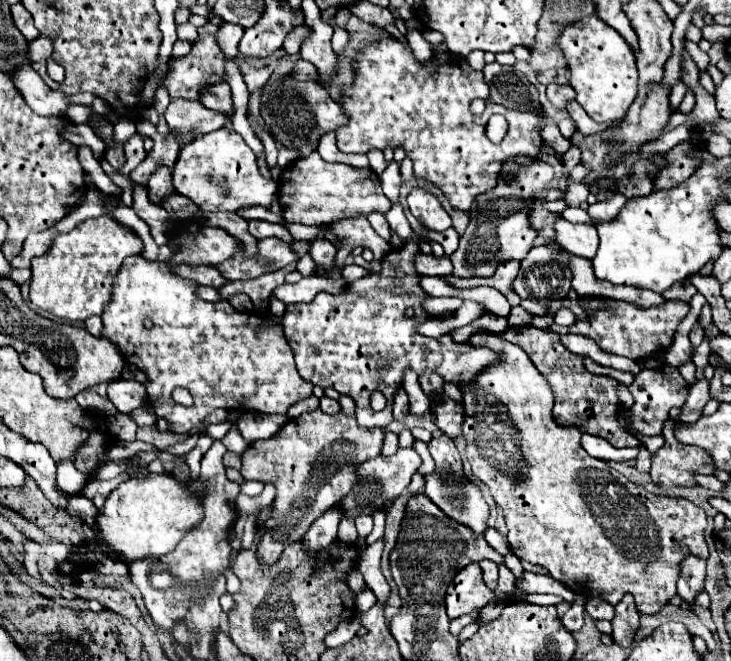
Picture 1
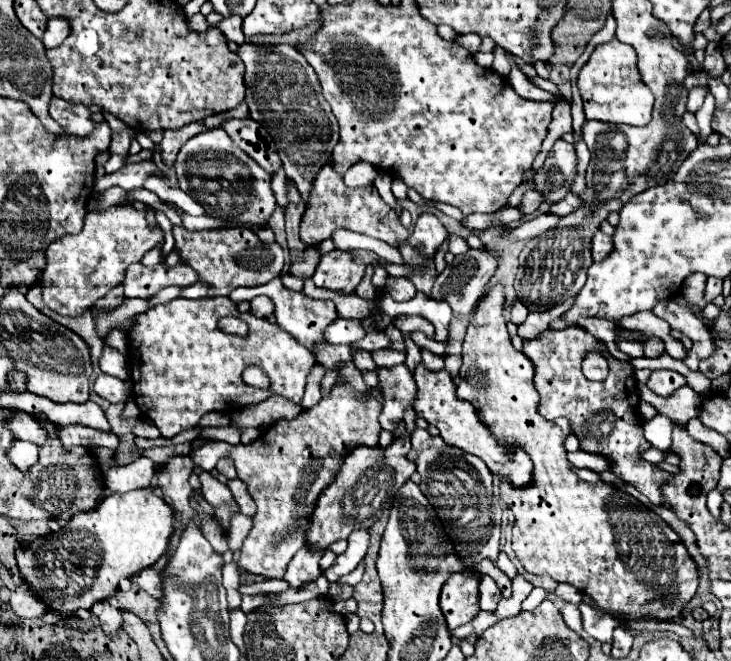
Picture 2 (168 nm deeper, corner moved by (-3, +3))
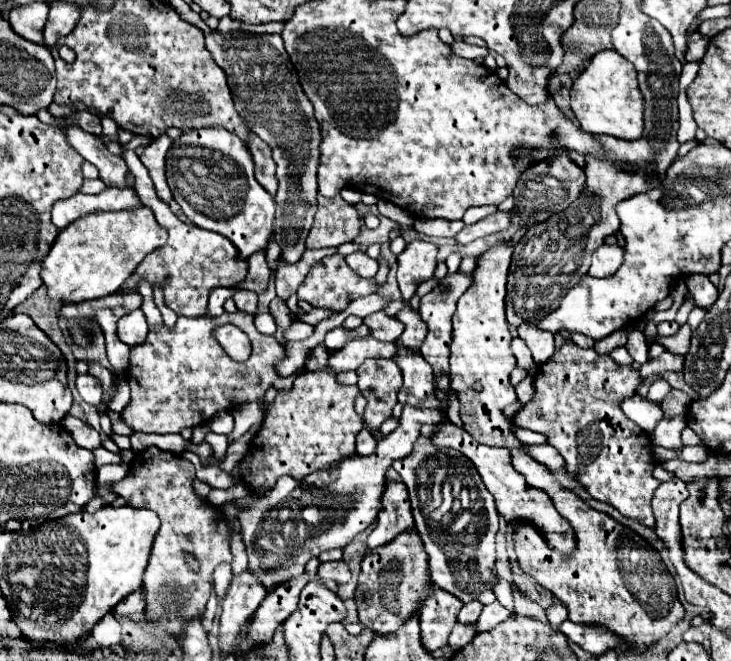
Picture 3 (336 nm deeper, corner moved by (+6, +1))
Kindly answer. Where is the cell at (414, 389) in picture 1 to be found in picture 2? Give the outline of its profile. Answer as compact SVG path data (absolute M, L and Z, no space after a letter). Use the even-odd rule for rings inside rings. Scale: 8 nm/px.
M404 339L406 343L406 365L414 369L420 363L420 347L412 343L412 339Z

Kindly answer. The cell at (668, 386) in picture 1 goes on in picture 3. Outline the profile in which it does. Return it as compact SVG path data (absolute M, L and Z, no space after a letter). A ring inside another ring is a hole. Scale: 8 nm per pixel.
M659 379L659 381L655 381L655 383L649 387L647 399L659 403L659 401L663 401L663 397L665 397L669 391L671 391L671 385L669 385L665 379Z

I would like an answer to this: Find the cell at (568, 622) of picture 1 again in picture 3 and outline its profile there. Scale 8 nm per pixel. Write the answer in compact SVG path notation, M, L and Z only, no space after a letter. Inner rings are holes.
M551 605L547 607L547 621L557 629L563 621L567 619L567 609L565 605Z

